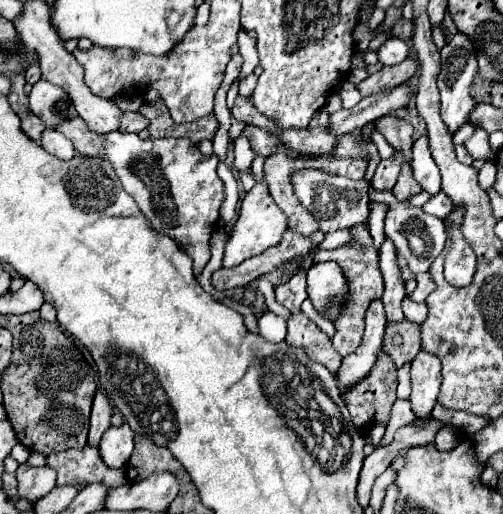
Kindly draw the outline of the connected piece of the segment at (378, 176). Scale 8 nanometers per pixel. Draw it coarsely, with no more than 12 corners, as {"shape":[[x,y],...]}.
{"shape":[[400,152],[382,160],[372,178],[372,188],[392,190],[404,156]]}

